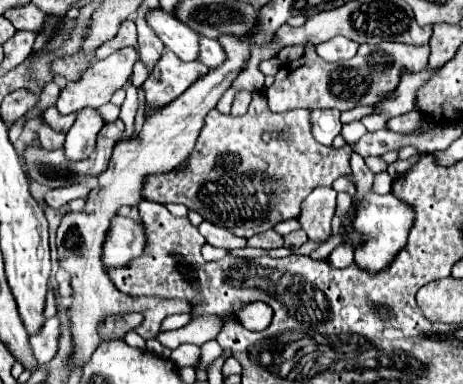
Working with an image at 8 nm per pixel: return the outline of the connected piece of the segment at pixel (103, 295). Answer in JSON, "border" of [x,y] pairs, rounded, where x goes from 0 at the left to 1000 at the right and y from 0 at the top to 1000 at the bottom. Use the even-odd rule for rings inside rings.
{"border":[[[473,96],[477,122],[490,138],[490,159],[456,180],[447,201],[434,201],[421,211],[395,247],[382,253],[382,263],[361,268],[356,279],[330,289],[313,305],[309,336],[287,367],[257,367],[248,378],[235,435],[227,451],[214,456],[214,482],[197,497],[188,534],[179,549],[145,549],[132,570],[132,586],[123,596],[123,659],[127,685],[140,706],[153,711],[153,747],[158,747],[158,794],[153,794],[153,862],[162,888],[162,951],[188,945],[218,893],[218,878],[210,867],[214,846],[227,826],[253,820],[253,815],[279,815],[300,810],[313,820],[313,836],[305,852],[296,852],[296,867],[313,883],[330,883],[335,867],[343,867],[348,836],[361,820],[378,815],[413,815],[413,794],[404,784],[361,784],[343,773],[274,773],[270,763],[257,763],[231,711],[222,706],[218,659],[222,659],[222,628],[240,581],[240,565],[253,555],[257,539],[283,534],[296,539],[309,518],[305,497],[313,482],[313,466],[326,456],[374,445],[404,404],[417,393],[417,378],[430,357],[430,341],[438,331],[438,305],[464,279],[473,253],[495,232],[495,221],[508,211],[508,201],[521,185],[521,169],[538,154],[538,112],[508,102],[508,96]]]}

